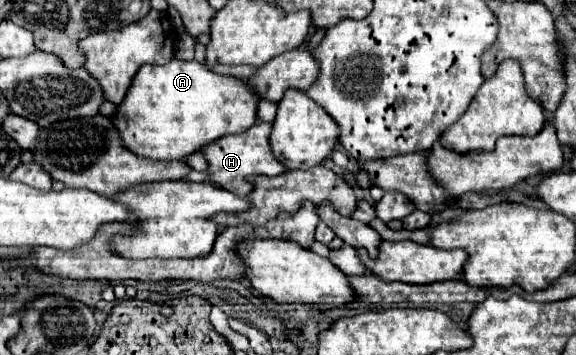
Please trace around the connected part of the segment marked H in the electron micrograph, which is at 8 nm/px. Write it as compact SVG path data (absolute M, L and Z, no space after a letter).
M256 121L250 129L236 133L236 135L226 135L222 139L216 139L204 147L206 161L210 163L208 173L210 181L218 187L224 187L228 191L234 191L240 197L248 197L252 193L252 183L248 177L252 175L280 175L286 171L284 163L278 161L272 153L270 147L270 133L272 133L272 123L266 121Z

